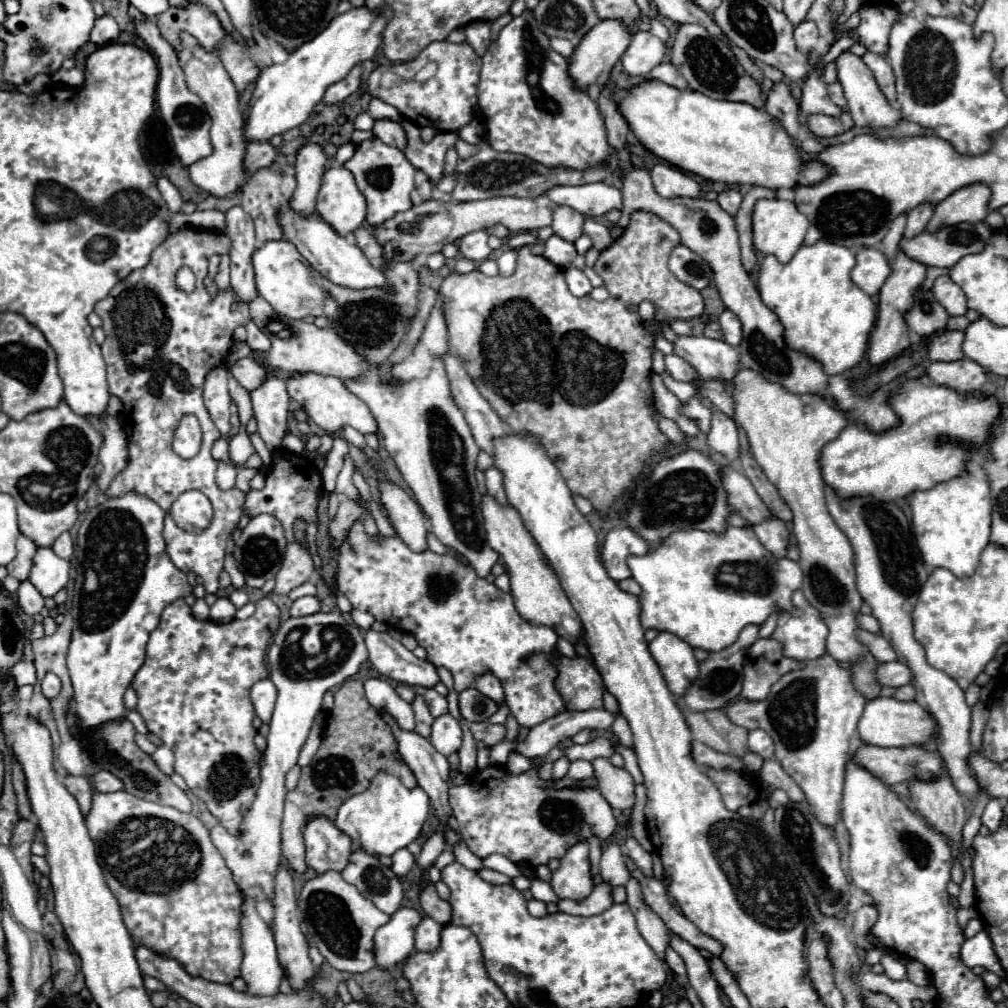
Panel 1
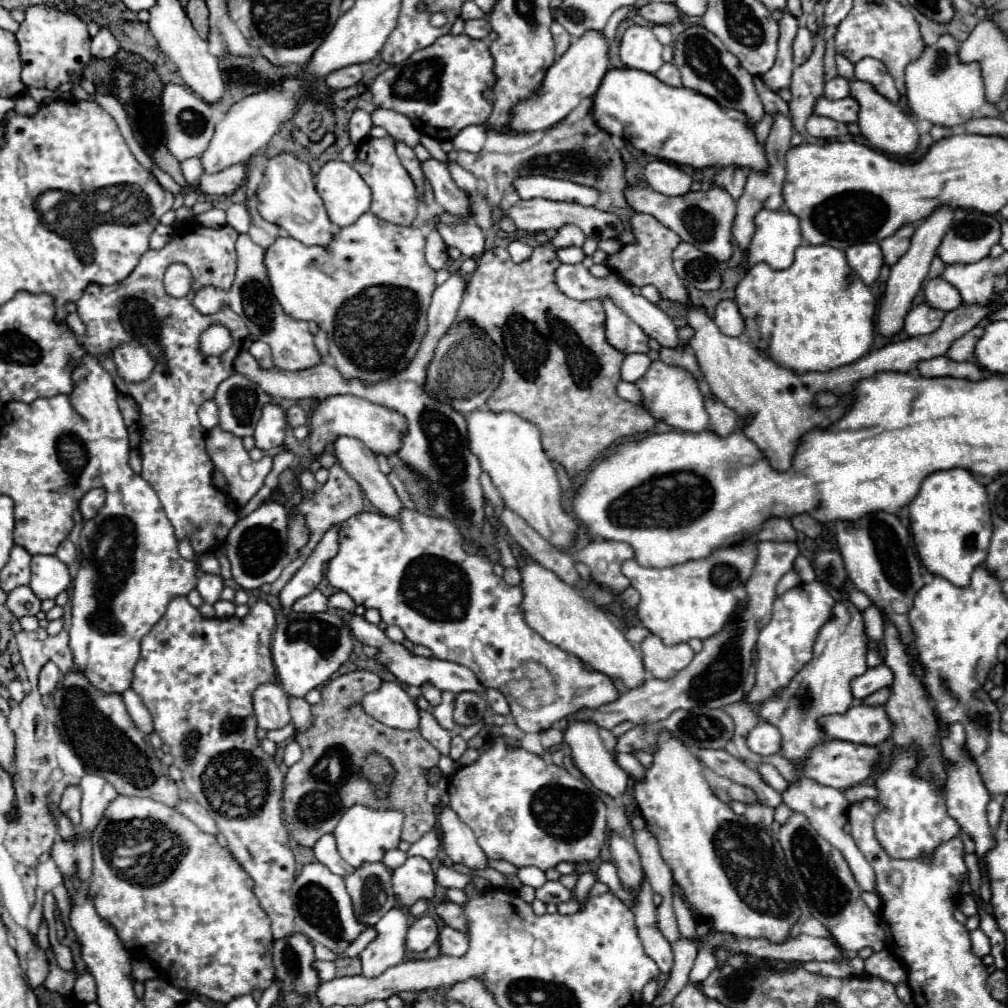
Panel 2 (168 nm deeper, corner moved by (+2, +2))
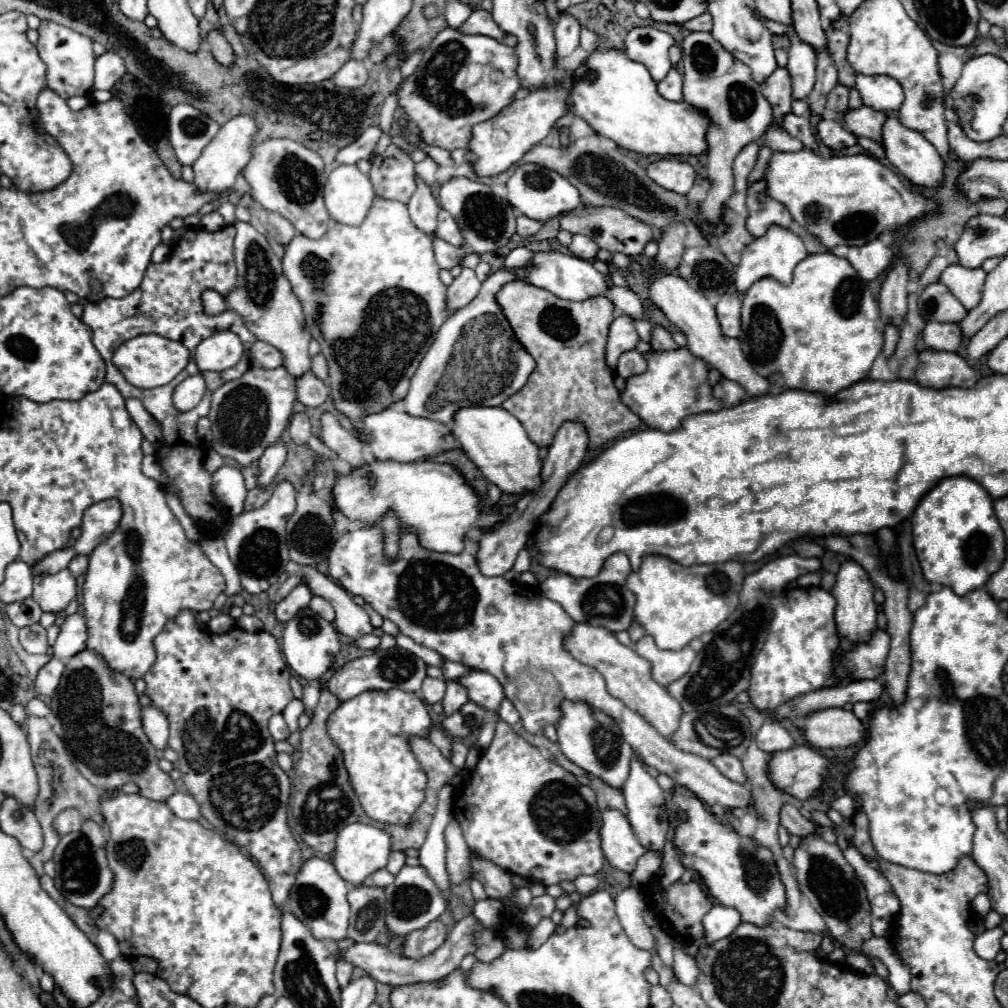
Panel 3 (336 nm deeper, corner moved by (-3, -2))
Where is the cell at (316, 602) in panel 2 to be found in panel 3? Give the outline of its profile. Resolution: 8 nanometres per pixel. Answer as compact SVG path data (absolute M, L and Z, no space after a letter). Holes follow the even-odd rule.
M314 596L312 602L310 602L310 610L320 614L322 618L326 618L328 622L334 622L334 610L332 610L332 604L320 596Z

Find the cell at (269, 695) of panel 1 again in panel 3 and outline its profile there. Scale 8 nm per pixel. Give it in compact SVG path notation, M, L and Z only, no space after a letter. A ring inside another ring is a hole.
M274 714L274 716L270 718L270 734L272 734L274 740L286 740L286 738L290 736L288 726L286 726L282 714Z

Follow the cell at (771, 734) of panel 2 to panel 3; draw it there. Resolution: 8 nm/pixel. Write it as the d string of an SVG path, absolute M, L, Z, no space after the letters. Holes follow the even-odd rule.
M766 720L756 734L756 744L758 744L760 750L764 750L768 754L774 754L774 752L790 750L794 746L794 740L792 740L790 732L784 730L778 722Z

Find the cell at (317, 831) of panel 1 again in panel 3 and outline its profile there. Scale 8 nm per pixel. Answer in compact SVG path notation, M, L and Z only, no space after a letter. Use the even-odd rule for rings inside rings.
M378 870L376 874L368 876L364 880L364 884L366 886L388 886L388 884L392 884L392 880L394 880L394 876L388 870Z

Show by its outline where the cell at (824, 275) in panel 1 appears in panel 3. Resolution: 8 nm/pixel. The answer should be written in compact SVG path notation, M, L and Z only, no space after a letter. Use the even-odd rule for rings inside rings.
M818 252L808 254L794 268L792 284L784 286L774 278L762 278L746 290L742 300L740 342L742 352L754 364L756 372L766 376L772 384L834 396L838 390L864 380L882 350L884 324L876 298L872 296L868 284L856 274L852 264L832 252Z

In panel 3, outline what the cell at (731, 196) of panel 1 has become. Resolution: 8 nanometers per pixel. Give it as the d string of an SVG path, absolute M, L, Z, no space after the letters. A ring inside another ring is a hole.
M752 142L744 146L744 150L734 160L734 188L740 194L748 190L748 176L756 164L756 156L758 156L758 144Z

